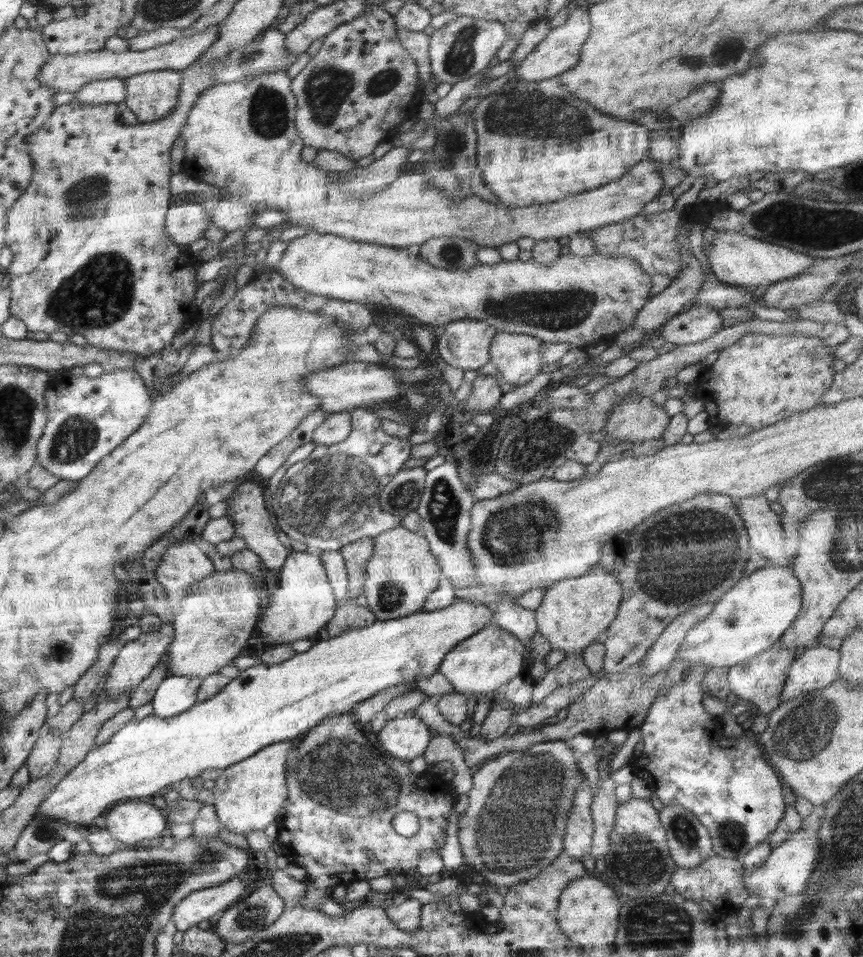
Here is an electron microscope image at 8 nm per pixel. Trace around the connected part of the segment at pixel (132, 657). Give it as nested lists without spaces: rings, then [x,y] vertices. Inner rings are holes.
[[[164,620],[160,628],[156,631],[142,632],[136,640],[124,642],[114,664],[109,668],[108,679],[106,679],[105,690],[107,691],[106,700],[115,699],[120,693],[138,686],[140,682],[150,676],[154,667],[166,658],[170,643],[174,636],[174,627],[172,623]]]

